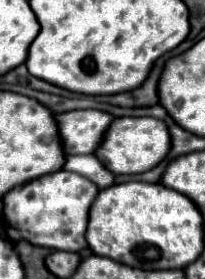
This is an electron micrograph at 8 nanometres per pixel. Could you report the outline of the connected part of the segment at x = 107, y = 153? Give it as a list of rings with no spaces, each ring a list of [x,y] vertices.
[[[117,117],[111,121],[109,129],[105,131],[105,139],[99,143],[99,147],[93,151],[93,155],[101,161],[103,167],[107,167],[111,173],[145,173],[153,169],[169,151],[169,131],[165,129],[163,121],[157,121],[153,117]]]

